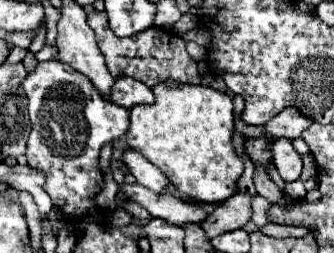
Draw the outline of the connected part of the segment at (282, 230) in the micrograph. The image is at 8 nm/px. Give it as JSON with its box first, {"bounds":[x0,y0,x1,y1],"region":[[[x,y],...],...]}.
{"bounds":[261,223,307,237],"region":[[[267,223],[265,227],[261,227],[261,231],[269,237],[305,237],[307,229],[305,227],[295,227],[295,225],[275,225],[275,223]]]}

